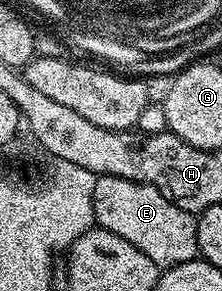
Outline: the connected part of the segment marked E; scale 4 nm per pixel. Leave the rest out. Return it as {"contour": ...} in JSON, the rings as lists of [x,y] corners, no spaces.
{"contour":[[[99,175],[94,180],[93,199],[95,224],[136,246],[160,269],[175,267],[199,256],[197,218],[191,212],[180,209],[155,186]]]}

